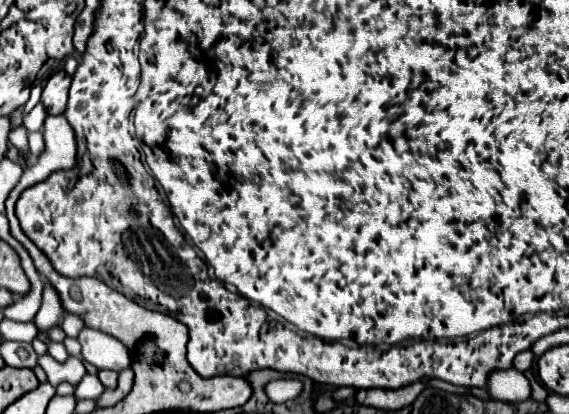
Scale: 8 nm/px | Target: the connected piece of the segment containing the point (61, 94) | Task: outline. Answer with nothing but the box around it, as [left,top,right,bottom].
[42,70,70,114]

